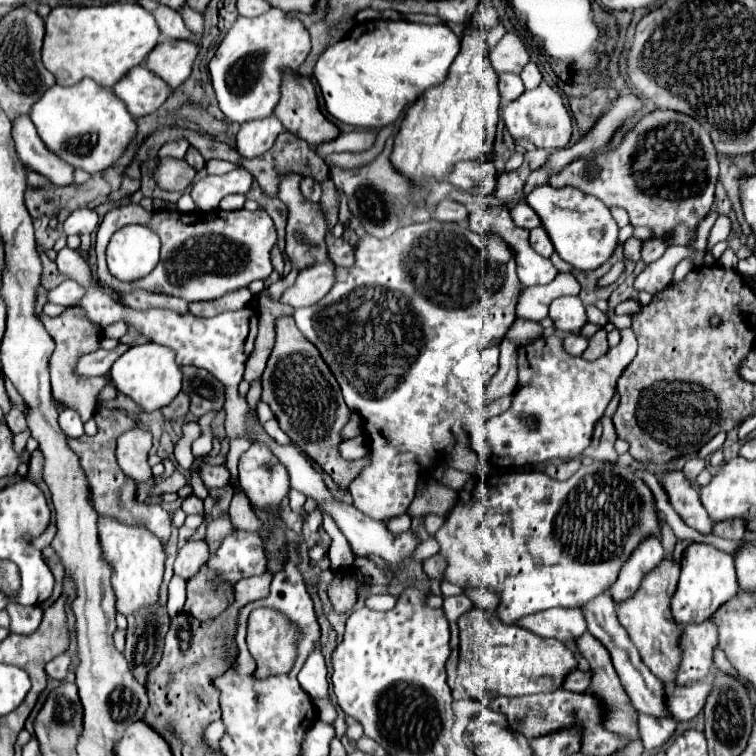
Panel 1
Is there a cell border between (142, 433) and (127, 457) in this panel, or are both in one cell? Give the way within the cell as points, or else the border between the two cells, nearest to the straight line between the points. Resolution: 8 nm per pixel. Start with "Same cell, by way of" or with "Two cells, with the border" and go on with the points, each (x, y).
Same cell, by way of (130, 442)

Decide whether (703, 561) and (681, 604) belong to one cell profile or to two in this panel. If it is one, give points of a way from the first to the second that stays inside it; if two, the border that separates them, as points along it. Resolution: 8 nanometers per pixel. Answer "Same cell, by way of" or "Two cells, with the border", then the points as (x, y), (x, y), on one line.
Same cell, by way of (687, 597)

